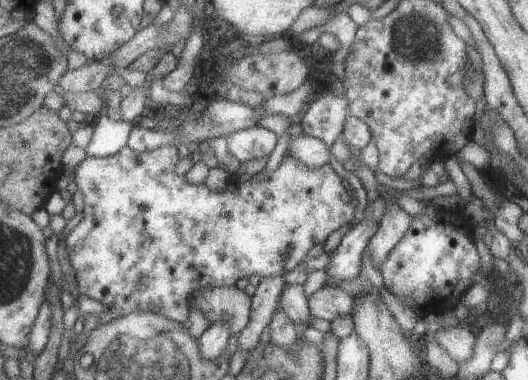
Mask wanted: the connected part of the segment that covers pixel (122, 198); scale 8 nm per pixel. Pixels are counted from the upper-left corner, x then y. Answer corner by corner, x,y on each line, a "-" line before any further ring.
126,146
122,152
109,157
88,156
77,168
76,178
81,190
86,196
85,217
83,221
69,232
66,242
68,242
68,252
70,260
77,272
78,290
90,298
94,298
106,305
106,307
116,313
116,317
124,317
130,312
148,312
149,310
178,322
188,322
191,310
190,296
202,288
210,286
236,286
242,278
248,278
252,274
260,277
284,276
292,272
298,264
306,259
308,252
316,244
325,244
326,239
334,230
350,224
356,212
358,199
346,186
342,184
342,178
332,168
330,163
320,166
320,168
308,168
304,162
298,158
285,154
277,170
274,170
268,178
254,175
251,179
240,181
238,184
230,183
228,190
212,190
208,183
194,184
186,176
178,174
176,168
180,164
180,148
178,146
164,146
154,152
138,152
133,146

